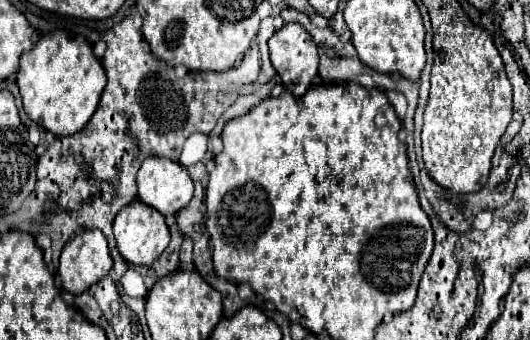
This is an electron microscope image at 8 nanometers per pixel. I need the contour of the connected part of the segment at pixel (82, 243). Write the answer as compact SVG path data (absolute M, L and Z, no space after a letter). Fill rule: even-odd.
M83 230L75 234L63 248L59 258L59 274L63 288L81 294L109 274L113 266L107 240L101 230Z

